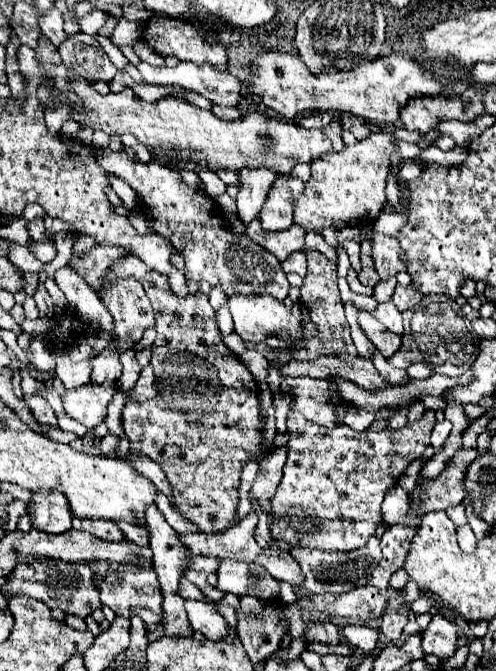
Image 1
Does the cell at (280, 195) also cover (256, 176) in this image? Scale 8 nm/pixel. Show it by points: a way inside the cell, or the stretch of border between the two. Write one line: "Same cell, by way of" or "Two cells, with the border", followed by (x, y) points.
Two cells, with the border (258, 218), (259, 213), (263, 208), (264, 202), (266, 201), (267, 193), (270, 193), (271, 185), (275, 182), (275, 179), (277, 178), (278, 174)

